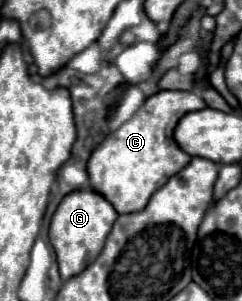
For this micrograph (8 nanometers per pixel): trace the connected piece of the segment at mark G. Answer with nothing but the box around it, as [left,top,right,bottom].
[48,190,118,282]

